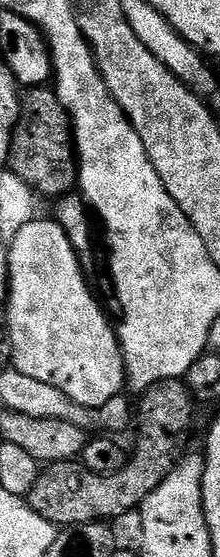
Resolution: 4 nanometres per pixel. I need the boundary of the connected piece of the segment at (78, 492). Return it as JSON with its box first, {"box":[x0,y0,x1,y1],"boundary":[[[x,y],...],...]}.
{"box":[28,379,196,526],"boundary":[[[181,379],[156,382],[148,391],[141,393],[139,400],[142,401],[139,404],[137,401],[136,412],[140,420],[142,416],[142,437],[139,438],[138,445],[134,448],[134,456],[132,452],[120,471],[111,476],[92,474],[92,470],[88,470],[82,463],[73,460],[45,465],[39,471],[36,484],[32,486],[28,497],[29,508],[36,515],[55,526],[81,526],[110,522],[113,521],[113,516],[126,516],[133,508],[134,511],[141,509],[148,494],[152,494],[152,490],[156,490],[156,486],[160,486],[160,482],[164,482],[164,478],[172,474],[172,470],[182,459],[184,455],[182,447],[186,444],[186,435],[189,434],[190,427],[194,424],[196,401]]]}

